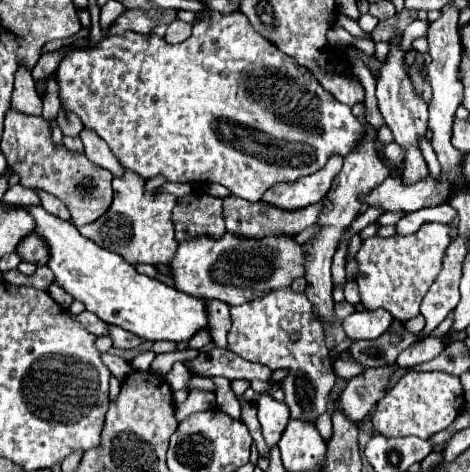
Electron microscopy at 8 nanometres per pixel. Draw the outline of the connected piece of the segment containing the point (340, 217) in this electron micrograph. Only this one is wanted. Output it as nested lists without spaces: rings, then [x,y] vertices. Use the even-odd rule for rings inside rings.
[[[362,103],[354,105],[352,113],[354,113],[354,117],[358,117],[364,123],[368,139],[364,139],[364,145],[360,145],[354,153],[350,153],[348,157],[344,157],[344,167],[336,175],[336,179],[334,179],[328,195],[324,197],[324,209],[320,211],[320,217],[316,219],[316,225],[320,225],[320,231],[316,231],[314,237],[304,243],[306,245],[304,247],[304,251],[306,251],[306,273],[304,273],[306,291],[304,293],[306,293],[306,297],[310,299],[310,303],[318,309],[318,313],[324,319],[328,319],[330,315],[334,315],[330,265],[332,265],[332,257],[336,253],[336,247],[340,243],[340,237],[346,231],[346,227],[354,221],[354,217],[358,215],[360,195],[368,193],[370,189],[374,189],[376,185],[380,185],[390,175],[390,169],[386,169],[386,165],[382,165],[380,159],[376,157],[376,151],[374,151],[374,145],[372,145],[372,137],[376,135],[376,131],[364,119],[364,105]]]

